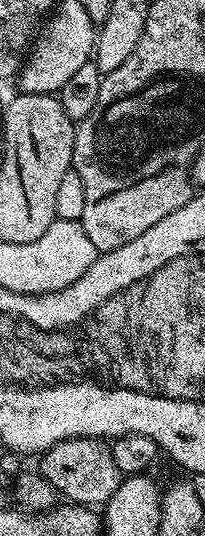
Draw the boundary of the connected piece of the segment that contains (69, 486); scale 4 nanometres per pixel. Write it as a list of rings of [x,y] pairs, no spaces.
[[[66,439],[42,452],[41,475],[68,504],[92,509],[102,508],[117,493],[124,476],[113,461],[110,446],[102,439]]]

